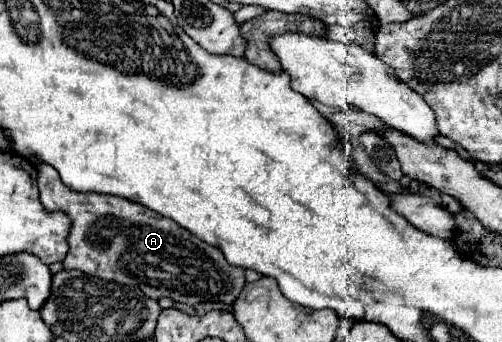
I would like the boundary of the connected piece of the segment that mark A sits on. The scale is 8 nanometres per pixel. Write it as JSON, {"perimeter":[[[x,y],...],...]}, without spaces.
{"perimeter":[[[39,164],[37,182],[43,208],[47,212],[63,212],[71,220],[67,236],[69,254],[63,260],[65,268],[77,268],[103,280],[139,288],[145,296],[155,300],[167,296],[191,306],[199,302],[233,304],[241,294],[245,270],[227,264],[217,248],[195,238],[177,222],[121,196],[75,192],[67,188],[57,170],[47,164]]]}

